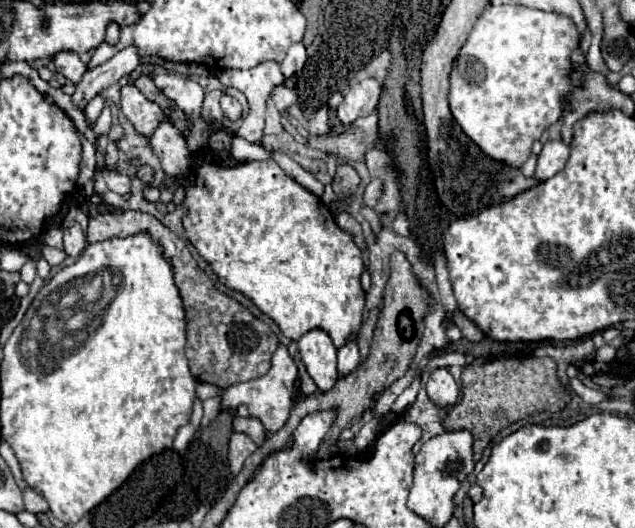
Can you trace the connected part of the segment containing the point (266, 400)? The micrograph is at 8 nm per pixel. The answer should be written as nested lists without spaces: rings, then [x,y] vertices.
[[[278,344],[276,352],[272,356],[272,366],[270,366],[268,374],[262,376],[262,378],[254,378],[254,380],[248,380],[248,382],[232,384],[230,388],[226,388],[226,392],[222,396],[222,402],[220,402],[220,408],[228,410],[228,408],[238,408],[238,404],[246,404],[250,414],[256,416],[264,424],[266,432],[274,434],[286,424],[286,420],[290,416],[290,410],[294,406],[296,378],[298,378],[298,368],[296,368],[294,360],[290,358],[288,348],[284,344]]]

